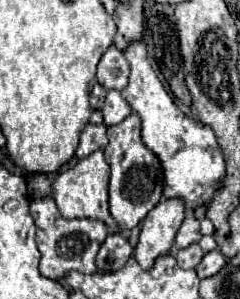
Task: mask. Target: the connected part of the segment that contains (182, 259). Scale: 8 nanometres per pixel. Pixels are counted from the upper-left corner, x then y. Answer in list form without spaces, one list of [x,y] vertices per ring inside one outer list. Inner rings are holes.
[[[197,243],[189,245],[187,249],[179,249],[177,253],[177,265],[181,265],[181,269],[195,269],[199,265],[199,261],[203,259],[203,251]]]

